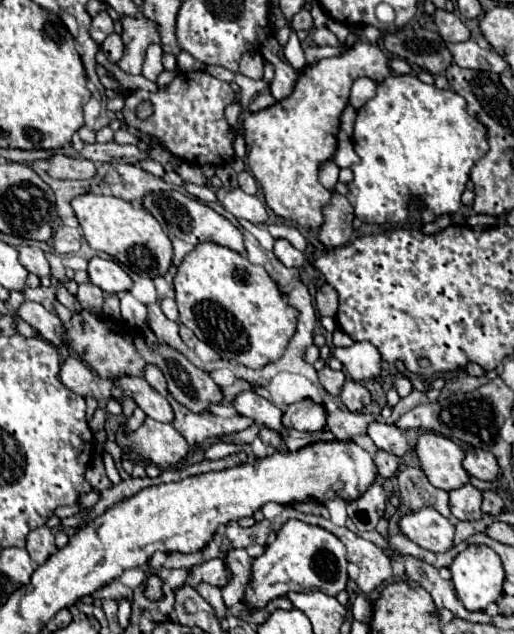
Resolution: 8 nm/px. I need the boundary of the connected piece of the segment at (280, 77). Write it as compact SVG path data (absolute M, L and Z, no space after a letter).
M275 61L275 79L273 83L269 85L269 91L271 95L279 101L279 99L285 99L287 95L291 95L295 83L297 83L297 77L299 77L299 71L293 69L289 63L285 61Z

